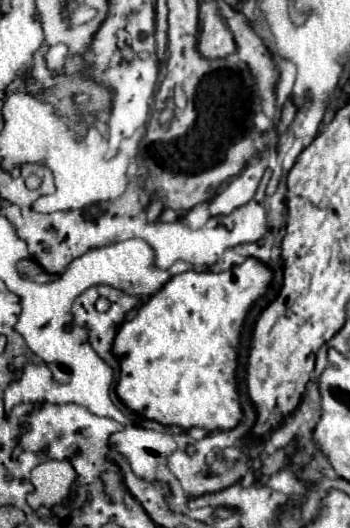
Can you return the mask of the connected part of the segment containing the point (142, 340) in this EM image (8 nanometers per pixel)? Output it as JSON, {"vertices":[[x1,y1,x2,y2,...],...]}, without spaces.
{"vertices":[[248,257,244,263,224,273,186,271,174,275,158,293,136,309,132,319,122,323,116,335,112,351,120,359,120,379,116,385,120,401,140,417,168,427,200,427,208,431,234,429,242,419,234,377,238,337,250,305,264,295,270,281,270,269,254,257]]}

